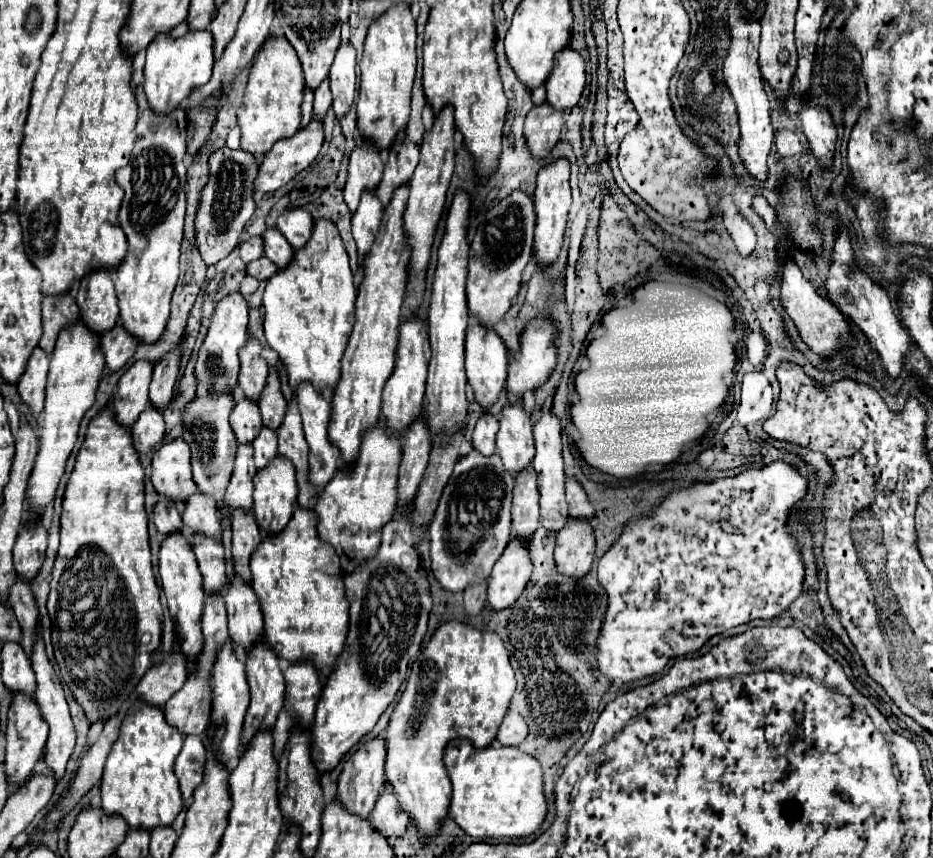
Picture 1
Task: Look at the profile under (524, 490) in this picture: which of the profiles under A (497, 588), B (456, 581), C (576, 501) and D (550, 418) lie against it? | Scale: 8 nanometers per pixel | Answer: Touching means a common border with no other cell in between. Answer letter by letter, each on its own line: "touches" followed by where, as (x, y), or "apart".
A: touches (519, 539)
B: touches (511, 507)
C: apart
D: touches (538, 491)

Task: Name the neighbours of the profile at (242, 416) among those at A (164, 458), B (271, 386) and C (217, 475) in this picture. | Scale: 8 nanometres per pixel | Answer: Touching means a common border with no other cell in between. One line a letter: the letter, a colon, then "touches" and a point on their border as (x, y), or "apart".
A: apart
B: touches (260, 412)
C: touches (229, 422)

